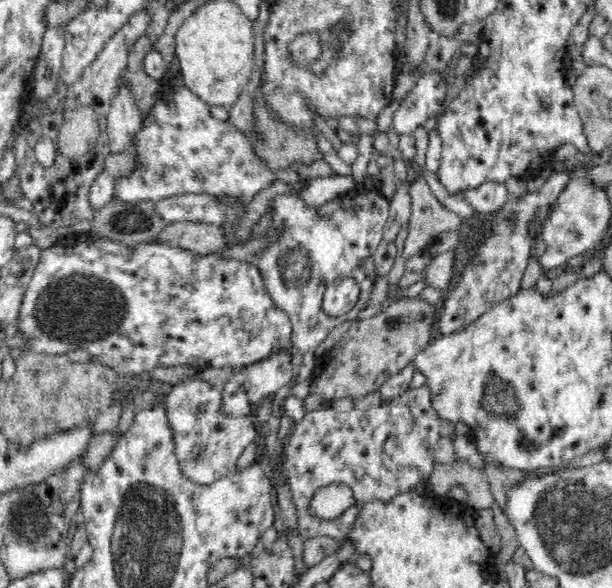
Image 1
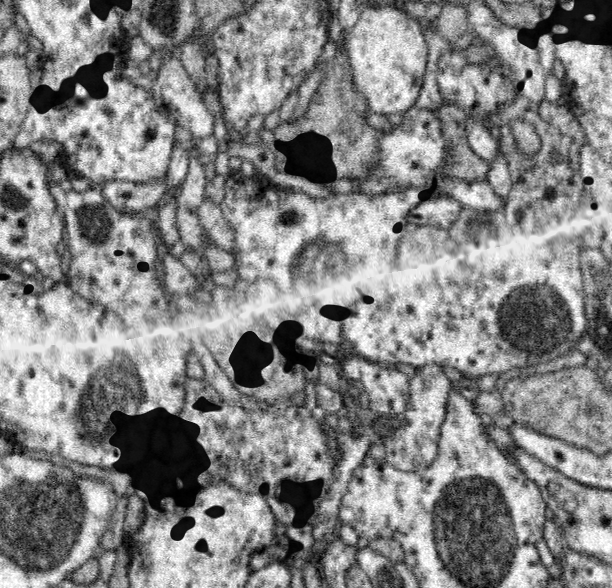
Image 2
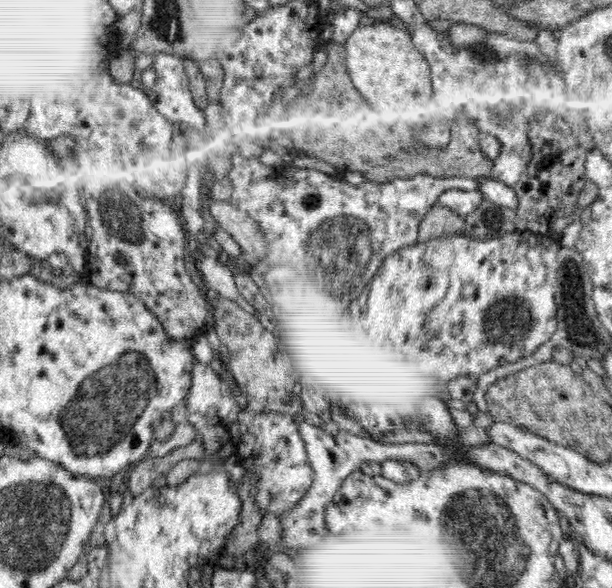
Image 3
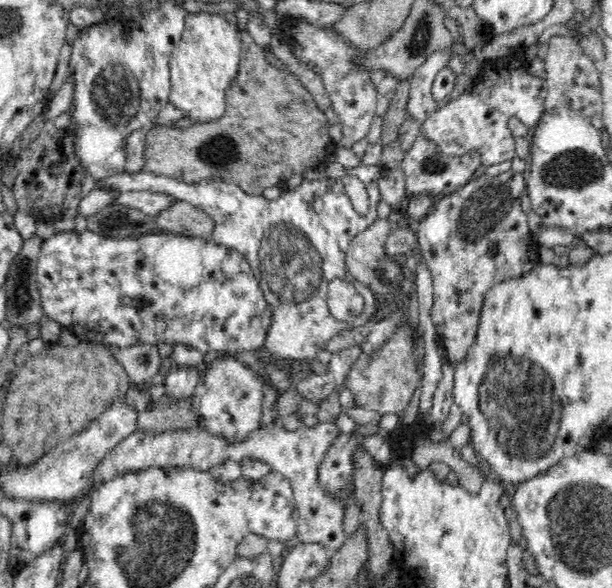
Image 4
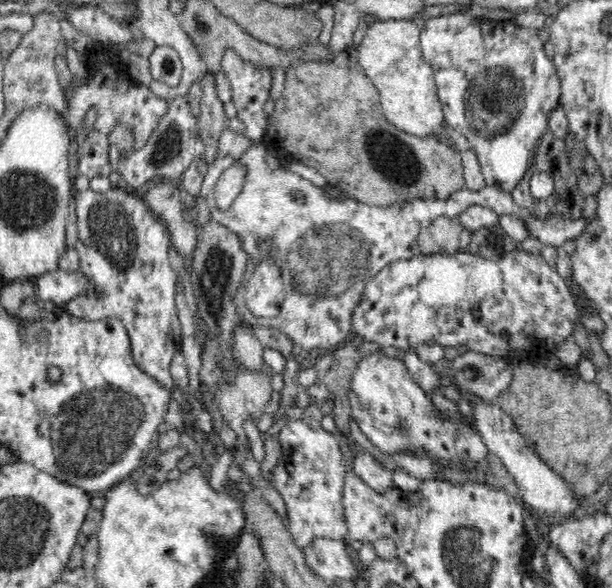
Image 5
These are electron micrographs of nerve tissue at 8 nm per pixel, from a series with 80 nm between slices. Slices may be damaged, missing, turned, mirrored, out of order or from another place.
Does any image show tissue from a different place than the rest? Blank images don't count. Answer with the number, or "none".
none

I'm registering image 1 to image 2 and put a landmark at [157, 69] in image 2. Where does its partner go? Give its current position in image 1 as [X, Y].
[450, 67]

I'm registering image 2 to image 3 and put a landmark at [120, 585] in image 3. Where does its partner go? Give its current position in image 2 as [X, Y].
[136, 585]

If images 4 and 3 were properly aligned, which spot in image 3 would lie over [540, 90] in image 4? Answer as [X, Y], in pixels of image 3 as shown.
[40, 100]

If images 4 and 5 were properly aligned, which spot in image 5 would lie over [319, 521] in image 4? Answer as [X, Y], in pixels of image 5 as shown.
[323, 521]

